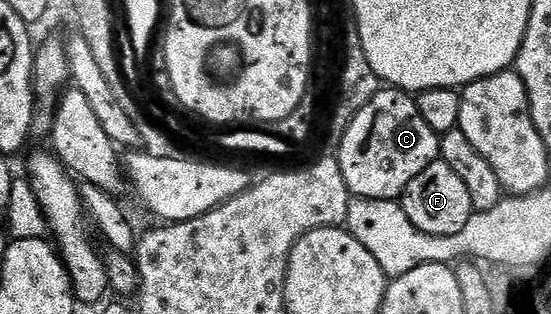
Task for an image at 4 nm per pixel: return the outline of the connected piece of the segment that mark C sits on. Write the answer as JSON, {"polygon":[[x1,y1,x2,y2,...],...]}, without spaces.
{"polygon":[[394,88,379,89,377,96,373,96,373,100,369,100,369,104,365,104,365,108,361,108,361,112,357,112,357,116,353,116,353,120,349,124,349,128,341,140,341,144,337,147,337,157,339,160,339,167,341,168,341,176,345,176,347,190,356,198,389,200,390,202,402,199,405,188,409,188,409,184,413,184,413,180,417,180,417,176,421,176,421,172,425,172,425,168,429,168,429,164,433,164,439,158,439,139,440,135,435,134,433,128,429,128,429,124,425,124,425,120,421,120,421,112,417,112,417,104,410,93]]}

